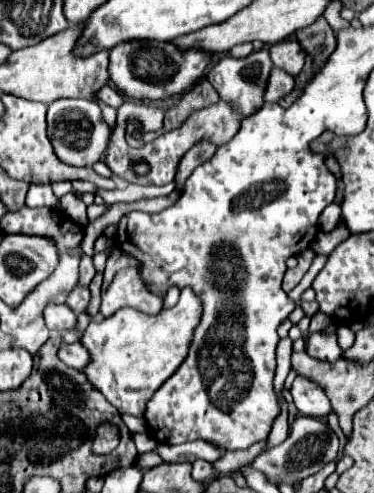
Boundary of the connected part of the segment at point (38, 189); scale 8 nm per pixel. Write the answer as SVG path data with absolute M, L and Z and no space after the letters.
M31 184L29 192L27 192L25 204L31 206L31 208L43 206L43 208L51 208L51 210L61 210L59 200L53 194L53 190L51 190L49 184Z

